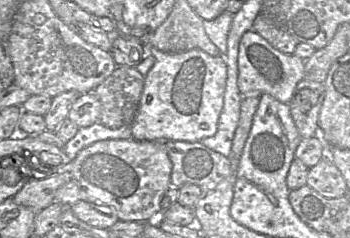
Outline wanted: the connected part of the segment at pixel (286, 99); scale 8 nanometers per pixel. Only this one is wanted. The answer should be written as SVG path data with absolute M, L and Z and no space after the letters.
M253 29L241 37L238 53L238 88L242 96L269 94L276 100L289 104L297 84L304 79L305 61L295 54L284 54L274 48Z

